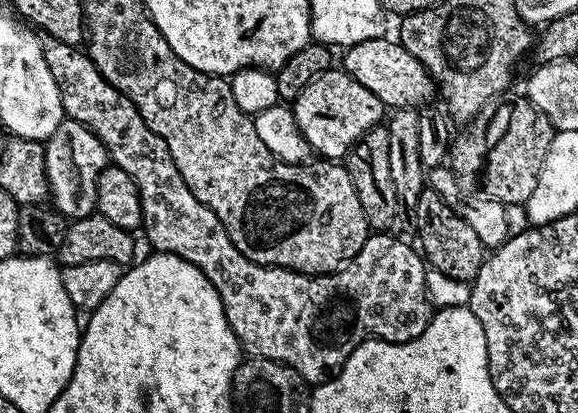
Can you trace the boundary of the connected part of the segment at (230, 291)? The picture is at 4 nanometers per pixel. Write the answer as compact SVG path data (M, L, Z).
M57 40L47 41L42 46L42 50L43 56L47 60L48 68L51 69L52 77L56 80L56 85L60 92L60 100L63 102L65 117L87 126L104 144L109 161L113 165L124 168L124 172L128 172L128 176L132 176L132 180L136 182L136 188L140 192L140 200L142 201L141 229L143 231L146 230L146 238L154 245L153 249L164 254L180 256L184 260L191 262L196 268L200 268L200 272L204 272L204 276L208 276L212 288L216 288L216 292L220 296L220 304L224 308L224 316L228 320L232 332L238 337L239 347L249 357L267 358L268 360L283 362L285 366L291 366L307 384L317 384L325 382L327 378L334 377L346 362L347 356L367 339L381 338L384 342L407 342L413 338L418 338L424 332L424 328L428 328L432 317L432 303L429 292L426 290L426 271L428 266L421 253L415 247L413 250L408 243L401 242L398 238L393 238L393 233L390 232L371 233L370 237L366 239L364 248L360 248L360 252L350 263L335 272L335 274L302 274L299 270L286 270L282 266L261 266L252 260L248 260L248 256L244 256L244 252L240 252L240 248L236 248L236 244L232 244L232 240L228 236L224 224L220 224L216 212L212 212L204 204L200 204L200 200L196 200L196 196L192 196L192 188L188 188L188 184L184 184L184 176L180 176L180 172L172 160L172 152L168 152L168 144L164 144L162 137L156 132L152 132L148 128L148 124L144 124L144 116L140 116L136 104L132 104L132 100L128 100L128 96L124 96L119 90L112 88L112 84L108 84L108 80L104 80L104 76L100 76L96 64L92 64L89 53L82 51L81 54L81 49L78 46L70 46L67 42Z

